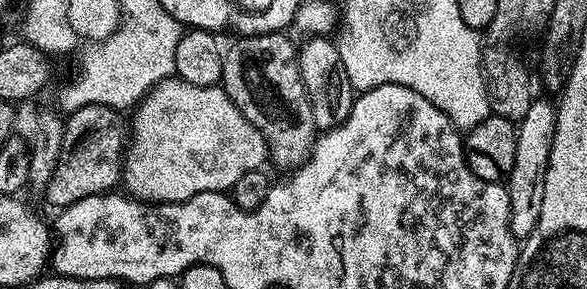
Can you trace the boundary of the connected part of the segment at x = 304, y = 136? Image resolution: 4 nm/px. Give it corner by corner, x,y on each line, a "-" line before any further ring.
286,31
259,32
256,36
240,35
239,40
230,49
223,53
223,79
221,87
229,94
229,98
241,110
253,126
265,138
267,143
267,154
270,163
291,164
298,166
306,160
311,153
312,146
317,139
317,129
313,118
313,106
309,102
309,94
305,90
305,82
301,82
301,70
299,69
299,54
296,41
287,37

